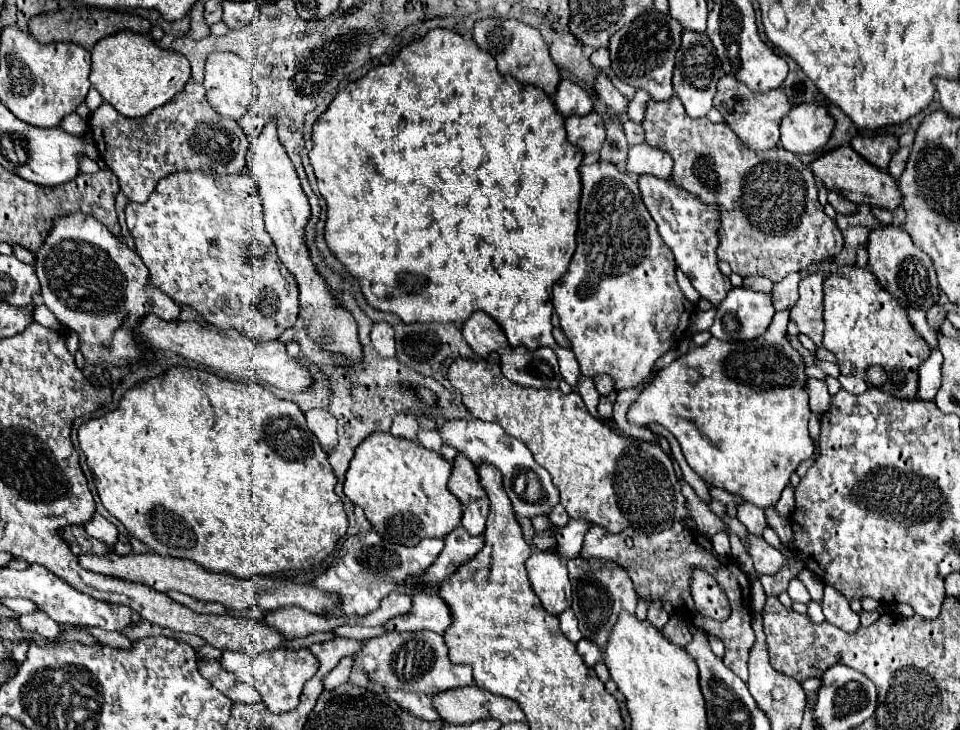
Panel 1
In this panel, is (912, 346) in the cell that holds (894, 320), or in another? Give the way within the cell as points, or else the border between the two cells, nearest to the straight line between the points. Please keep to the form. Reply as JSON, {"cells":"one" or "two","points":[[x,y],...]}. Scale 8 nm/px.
{"cells":"one","points":[[901,335]]}

